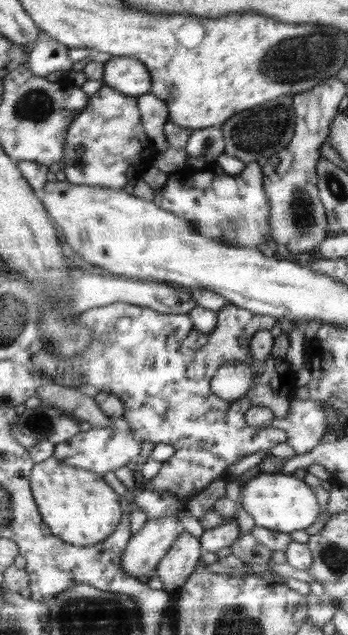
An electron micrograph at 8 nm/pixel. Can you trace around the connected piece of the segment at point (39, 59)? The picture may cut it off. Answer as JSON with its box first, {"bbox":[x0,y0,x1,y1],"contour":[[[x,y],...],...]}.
{"bbox":[28,36,73,77],"contour":[[[44,36],[42,40],[36,41],[30,53],[28,67],[34,77],[45,77],[52,71],[69,71],[73,62],[68,56],[68,50],[68,46]]]}

